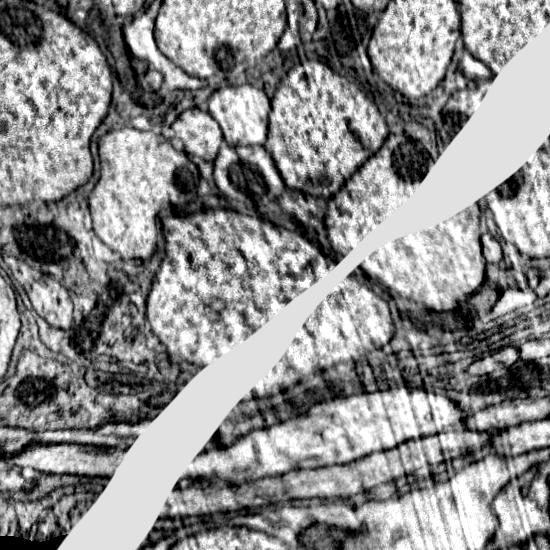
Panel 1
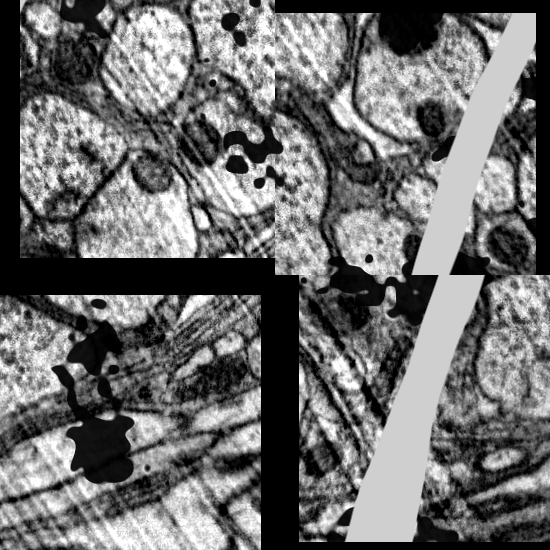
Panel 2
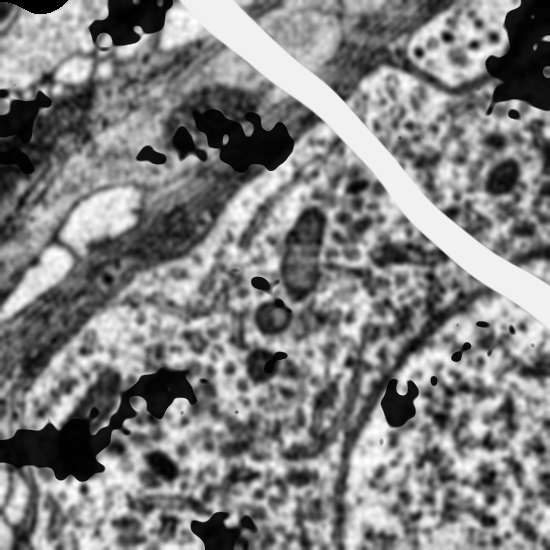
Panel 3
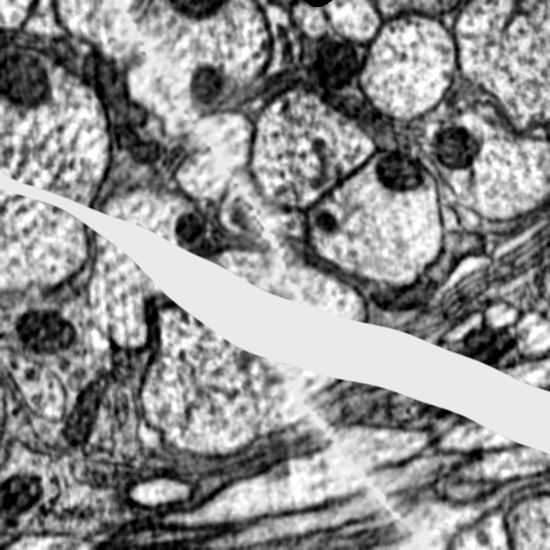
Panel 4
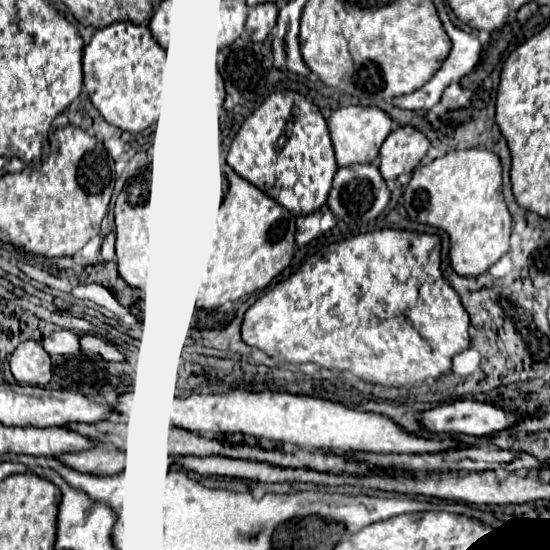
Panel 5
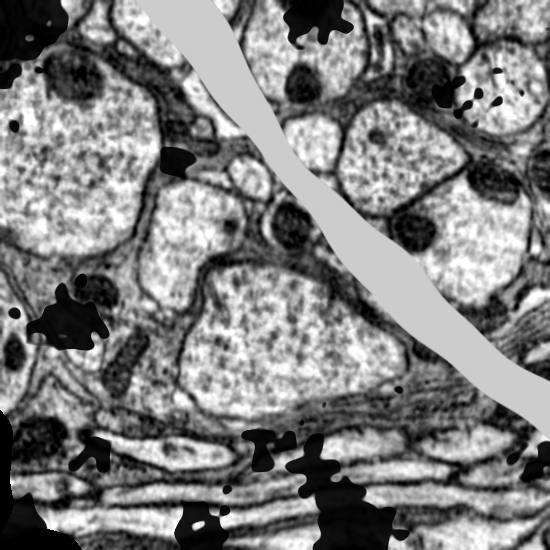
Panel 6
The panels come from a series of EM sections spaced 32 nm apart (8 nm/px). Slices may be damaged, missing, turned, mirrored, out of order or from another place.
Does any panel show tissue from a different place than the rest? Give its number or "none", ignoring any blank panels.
3

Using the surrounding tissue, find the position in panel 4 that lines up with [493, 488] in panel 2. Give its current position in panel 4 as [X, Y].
[149, 520]

